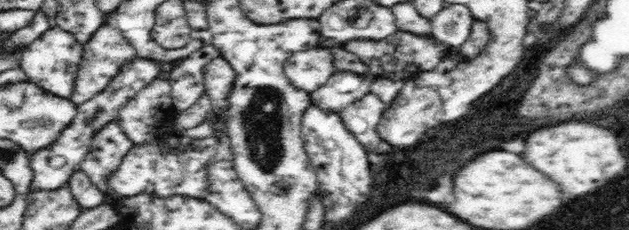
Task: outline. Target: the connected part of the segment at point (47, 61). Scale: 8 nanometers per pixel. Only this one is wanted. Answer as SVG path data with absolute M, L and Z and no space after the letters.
M53 25L38 40L34 40L22 50L20 67L30 82L56 96L70 99L74 92L76 72L80 68L78 64L82 62L82 46L74 35Z

